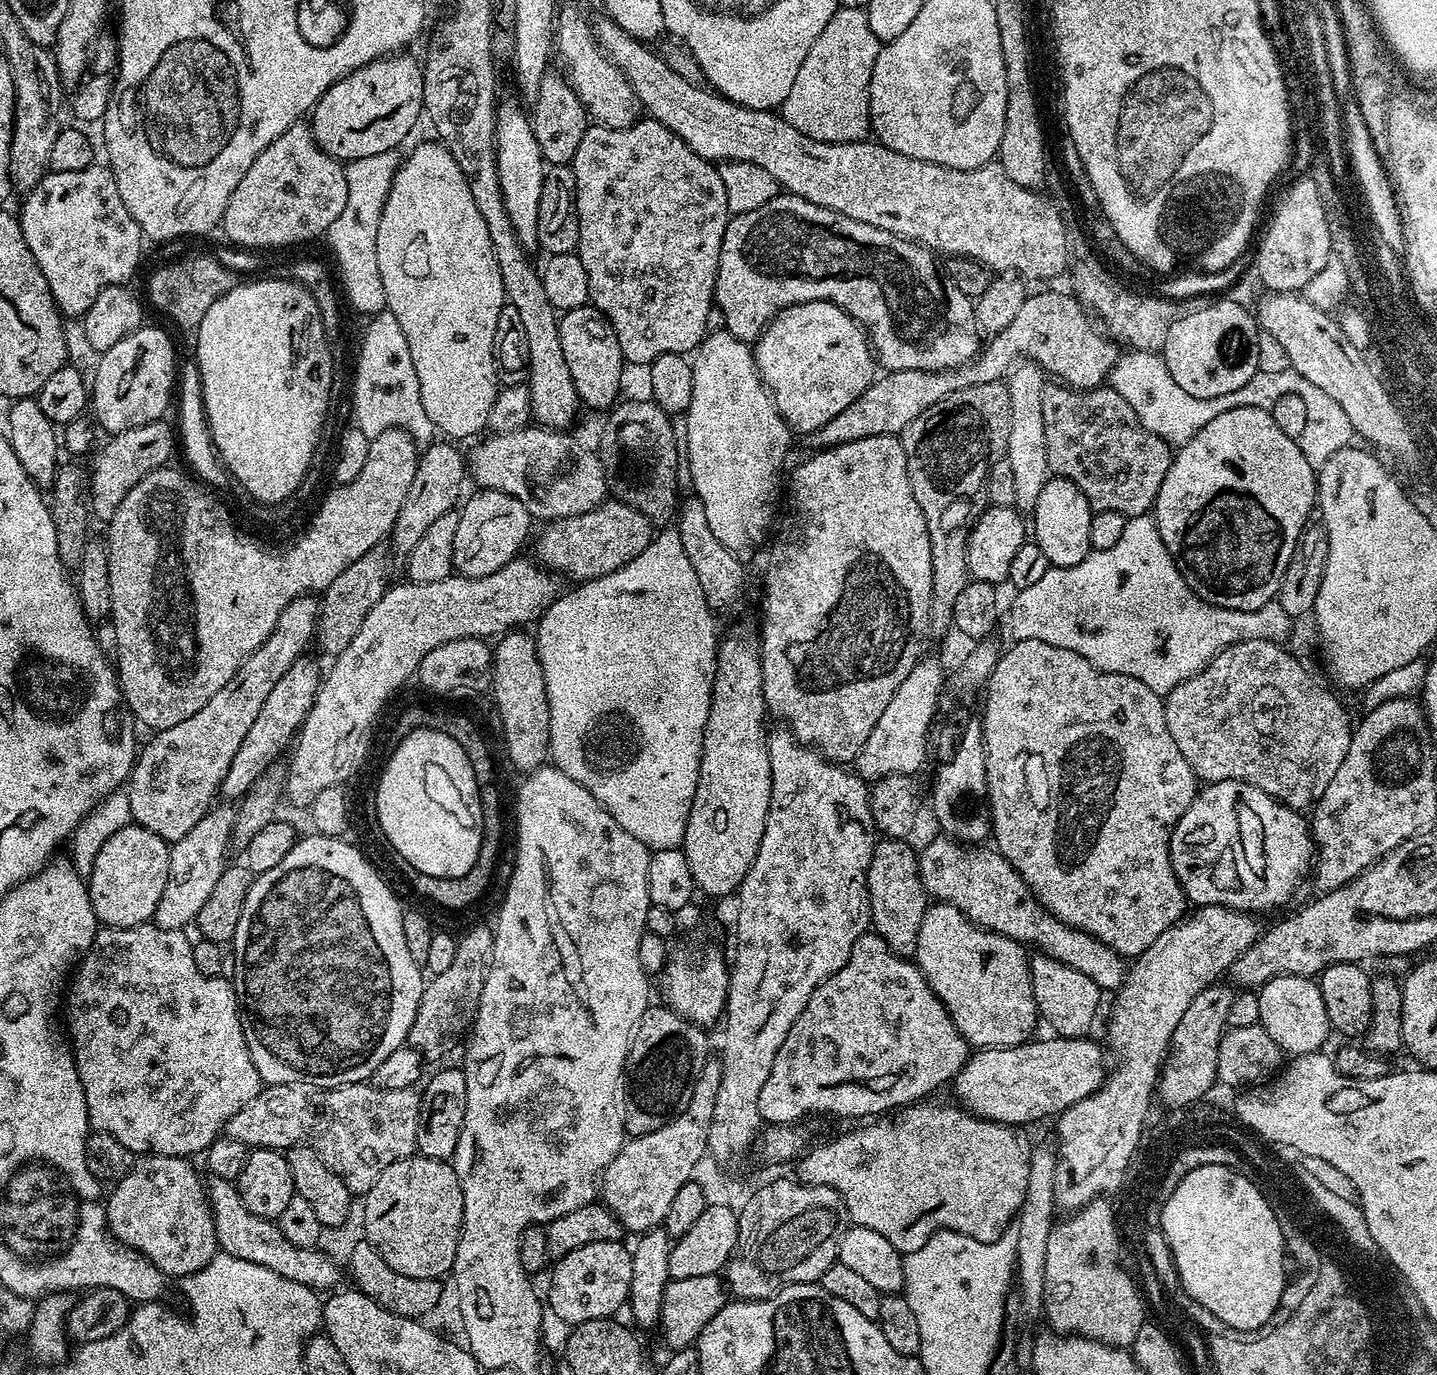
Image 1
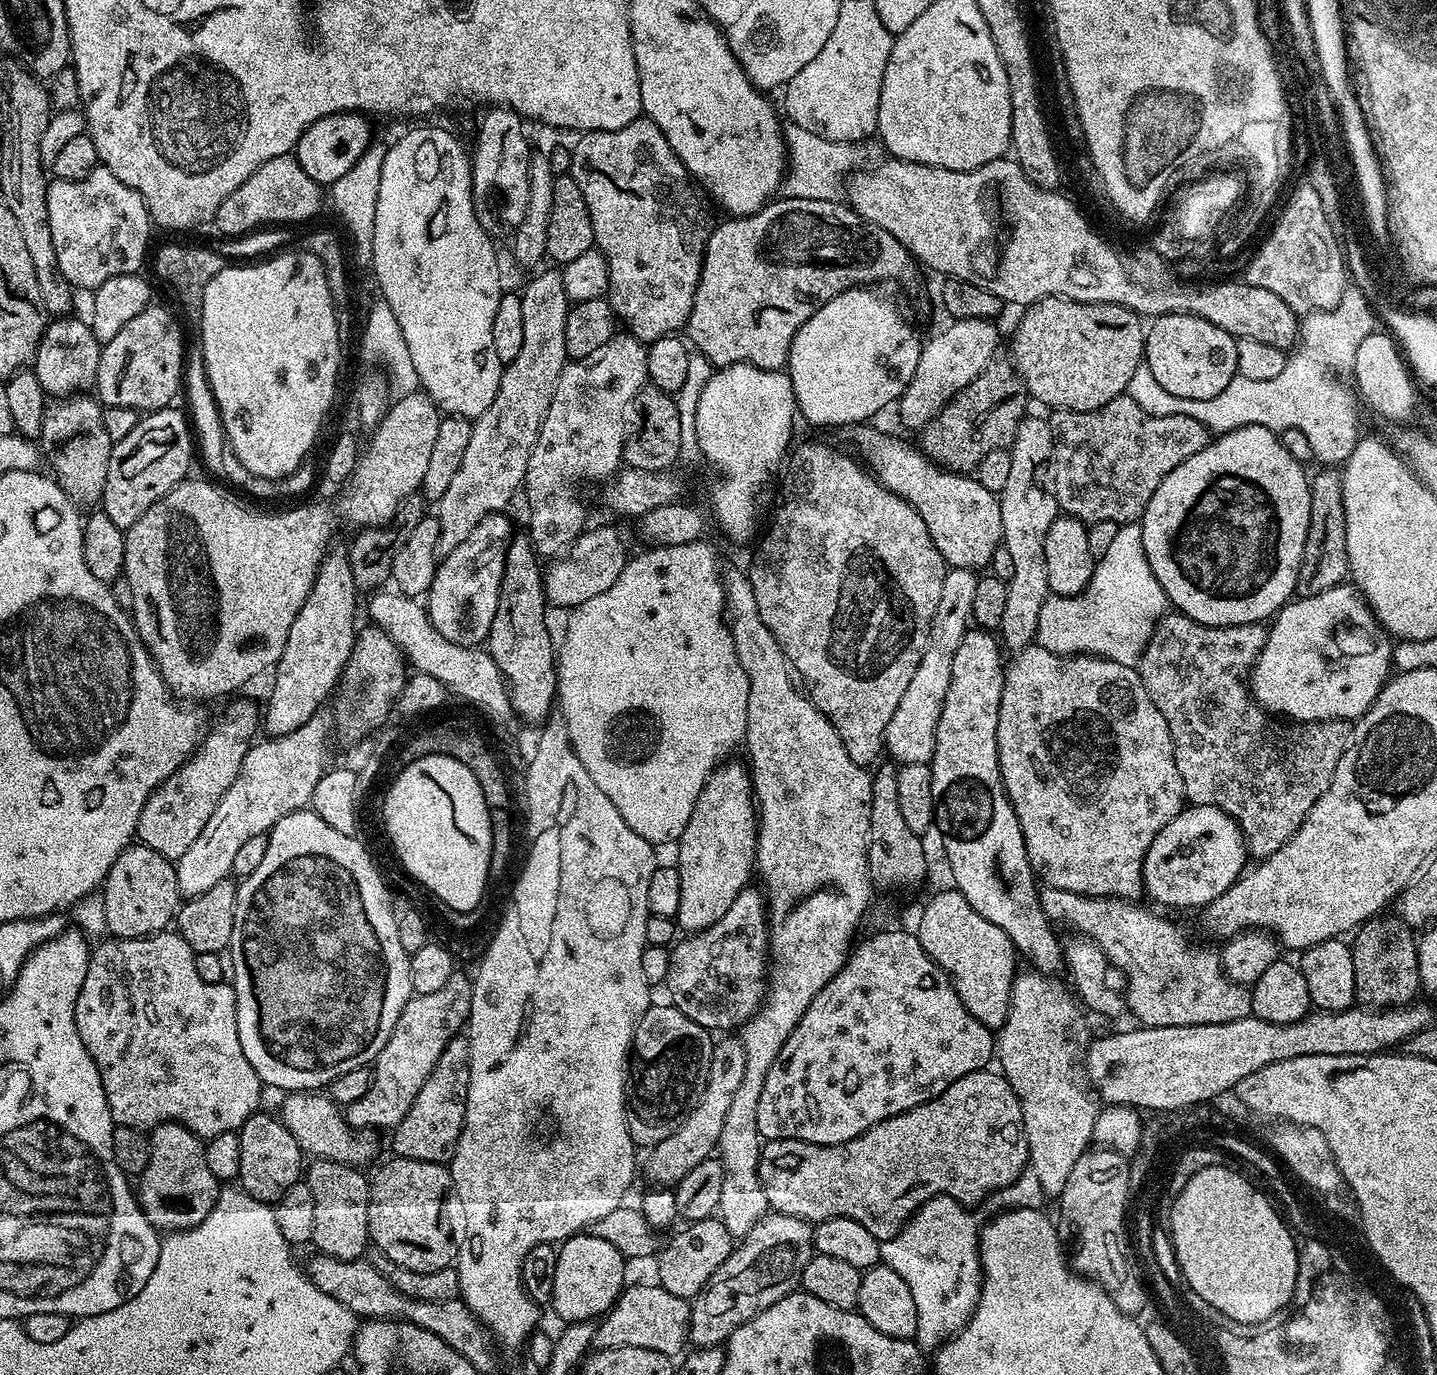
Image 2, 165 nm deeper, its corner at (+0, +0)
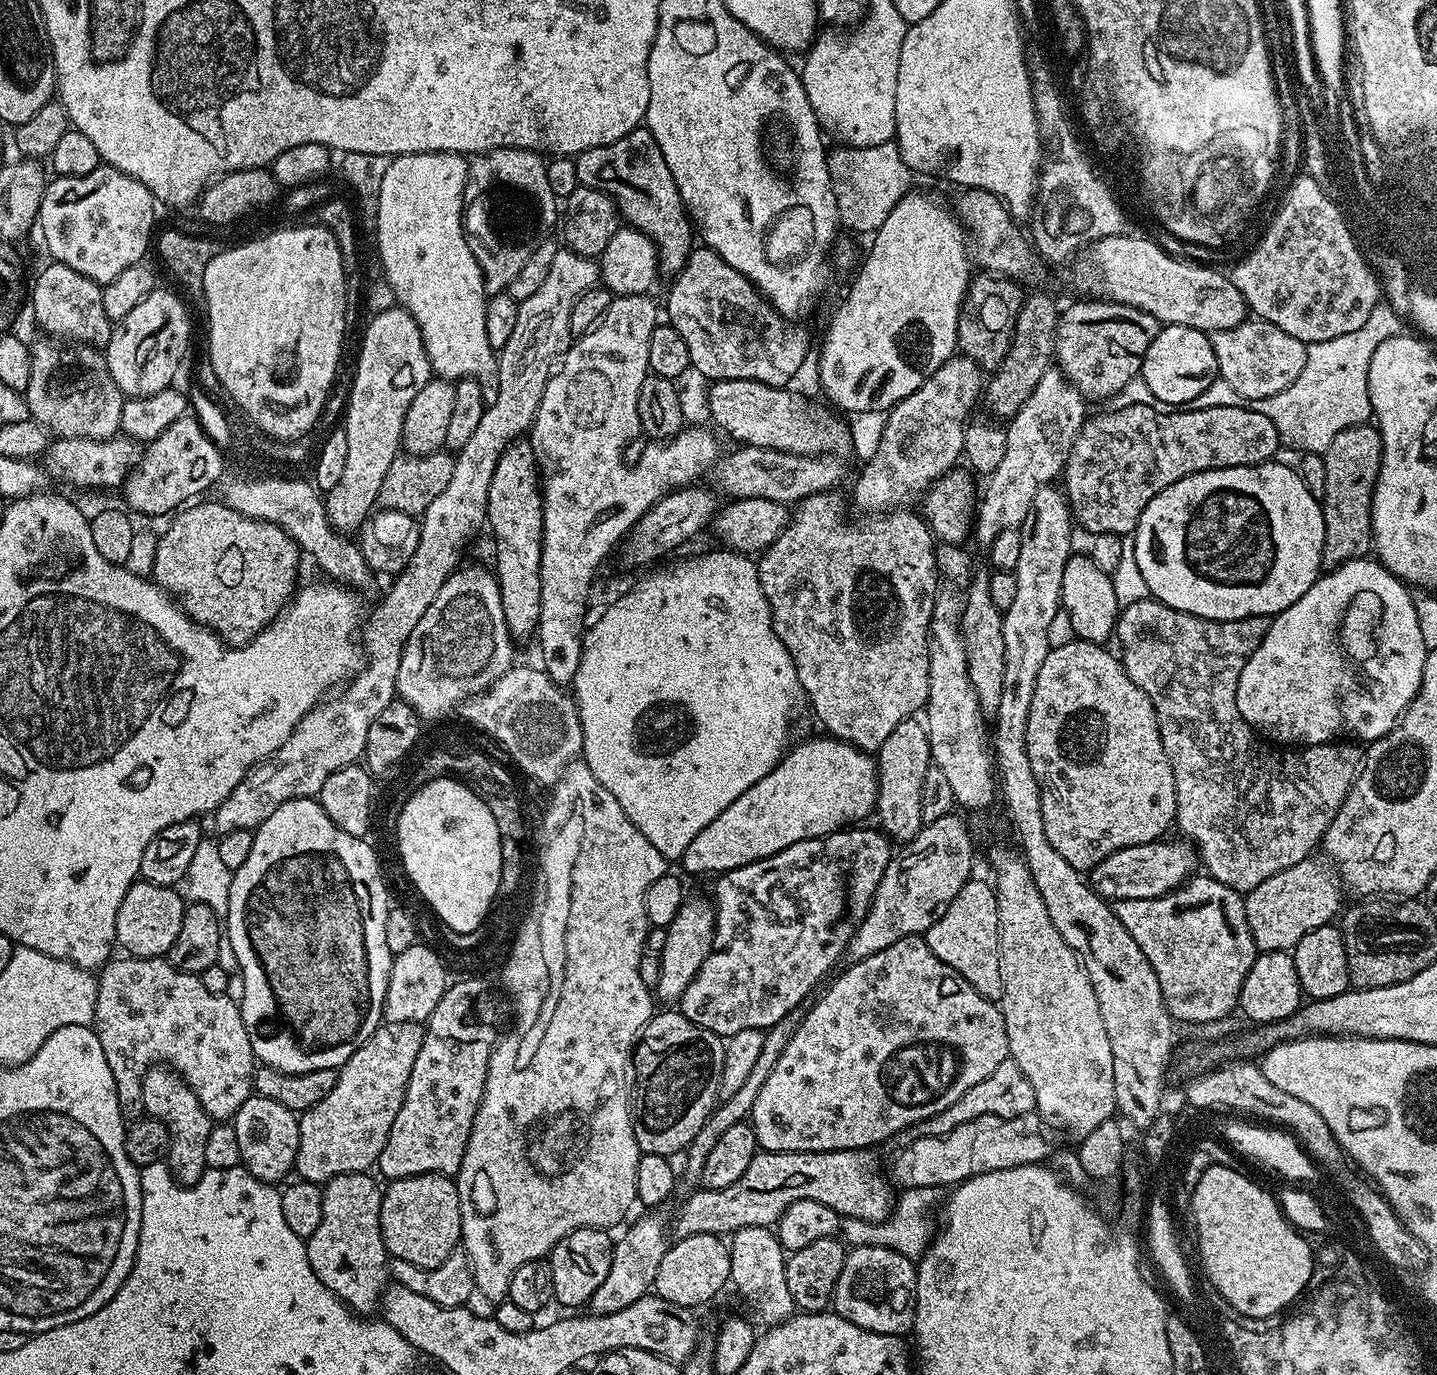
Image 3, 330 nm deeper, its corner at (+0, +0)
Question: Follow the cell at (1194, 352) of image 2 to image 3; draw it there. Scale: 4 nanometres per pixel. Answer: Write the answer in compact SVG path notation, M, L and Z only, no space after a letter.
M1165 324L1144 355L1140 376L1150 386L1154 398L1162 398L1170 406L1191 405L1198 394L1202 394L1220 375L1218 358L1209 333L1194 330L1190 326Z

